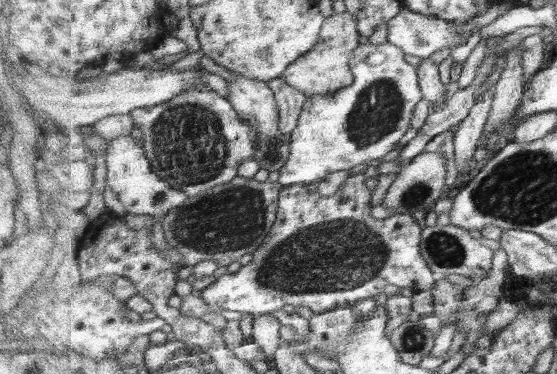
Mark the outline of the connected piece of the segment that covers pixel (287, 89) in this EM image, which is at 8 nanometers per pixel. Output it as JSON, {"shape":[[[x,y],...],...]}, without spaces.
{"shape":[[[282,78],[268,83],[273,89],[275,100],[278,100],[279,123],[284,134],[284,141],[289,145],[290,134],[298,127],[299,117],[303,112],[308,96],[301,90],[287,84],[287,81]]]}

